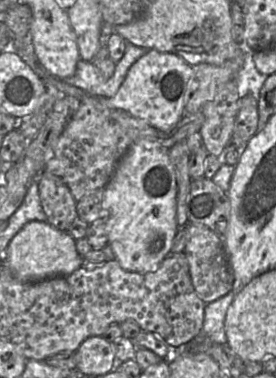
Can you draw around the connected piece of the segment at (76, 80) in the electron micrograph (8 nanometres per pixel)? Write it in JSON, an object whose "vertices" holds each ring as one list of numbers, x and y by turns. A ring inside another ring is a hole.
{"vertices":[[126,42,124,55,116,63,115,71,110,78,104,78,93,61,80,59,77,62,76,71,73,76,63,79,55,77,55,79,76,86,89,95,111,98,119,90,129,68,148,50,150,49]]}

